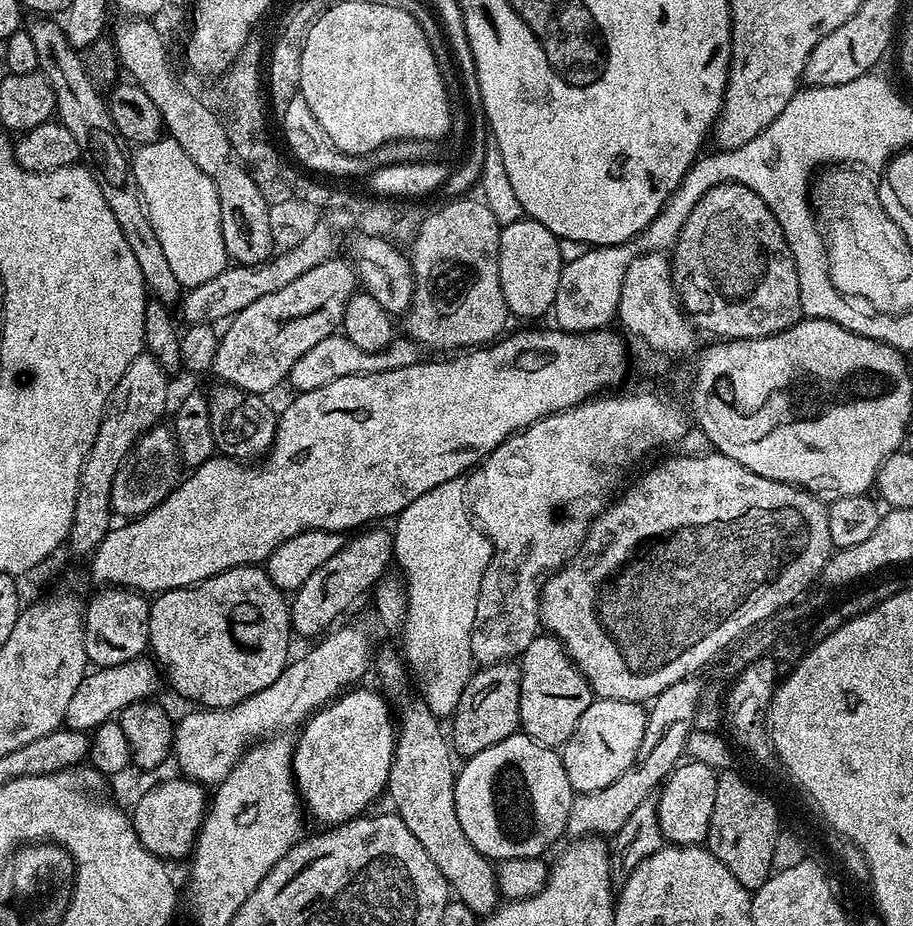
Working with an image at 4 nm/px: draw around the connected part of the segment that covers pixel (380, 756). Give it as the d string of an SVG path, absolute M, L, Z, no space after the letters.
M353 687L313 712L299 729L300 737L294 740L292 779L296 782L303 807L307 811L309 808L313 818L321 820L324 826L344 824L365 815L371 809L368 807L379 796L385 795L388 786L388 775L396 749L397 725L394 723L394 712L389 701L379 691L371 692L364 687Z

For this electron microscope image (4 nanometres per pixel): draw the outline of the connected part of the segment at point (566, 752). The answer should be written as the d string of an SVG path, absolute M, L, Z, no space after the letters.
M593 699L586 714L578 718L574 734L570 734L562 746L566 778L570 778L573 793L602 790L602 786L610 786L614 778L626 774L642 747L647 721L648 713L643 703Z

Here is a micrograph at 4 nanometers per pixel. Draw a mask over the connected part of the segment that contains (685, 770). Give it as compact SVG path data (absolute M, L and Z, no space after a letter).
M689 759L672 769L658 792L658 822L669 845L703 845L708 839L710 814L714 814L714 790L718 772L700 761Z

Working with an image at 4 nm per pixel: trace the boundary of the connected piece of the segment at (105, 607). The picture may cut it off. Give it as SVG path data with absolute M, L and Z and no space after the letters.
M108 586L85 605L84 641L91 665L108 667L139 659L146 651L149 632L149 599L132 589Z

